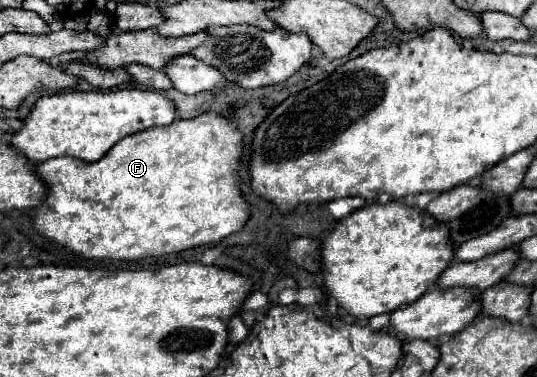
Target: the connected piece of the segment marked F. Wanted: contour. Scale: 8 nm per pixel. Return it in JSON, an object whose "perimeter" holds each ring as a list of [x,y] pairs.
{"perimeter":[[[210,111],[194,119],[176,119],[166,127],[150,127],[128,135],[96,163],[86,163],[76,157],[48,159],[36,167],[36,173],[50,191],[44,205],[32,217],[34,227],[40,235],[86,259],[134,261],[216,243],[240,231],[250,217],[250,203],[244,199],[238,175],[242,149],[244,133],[230,117]]]}

